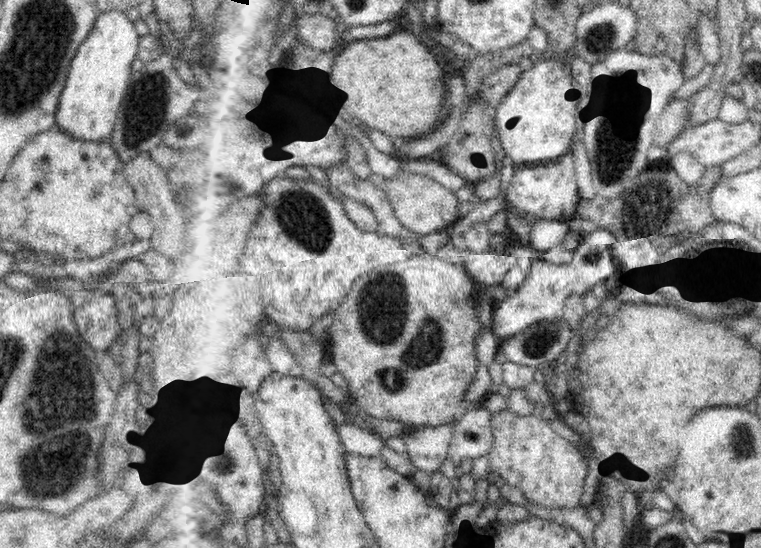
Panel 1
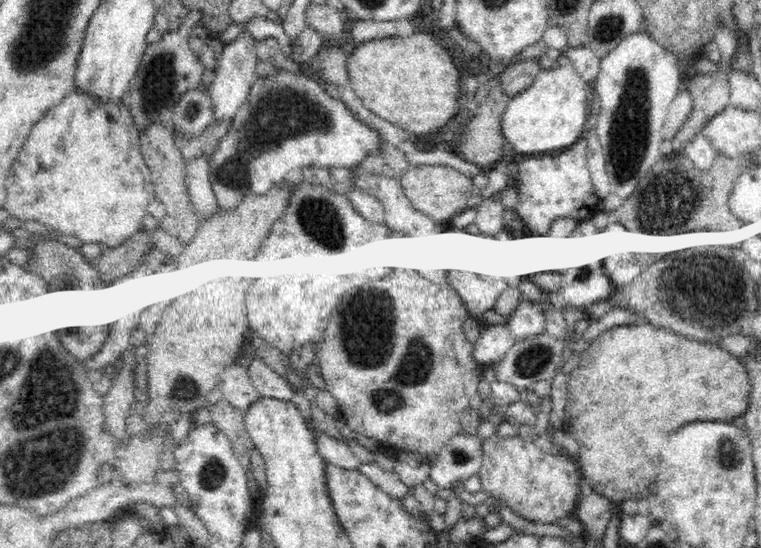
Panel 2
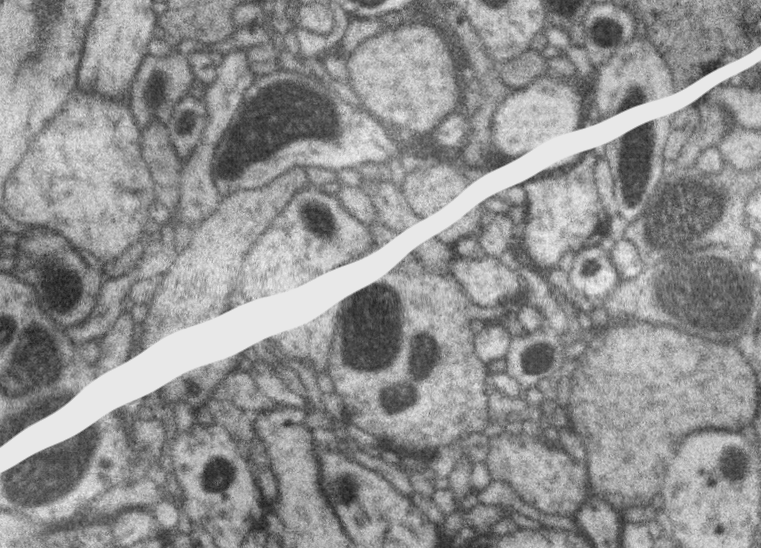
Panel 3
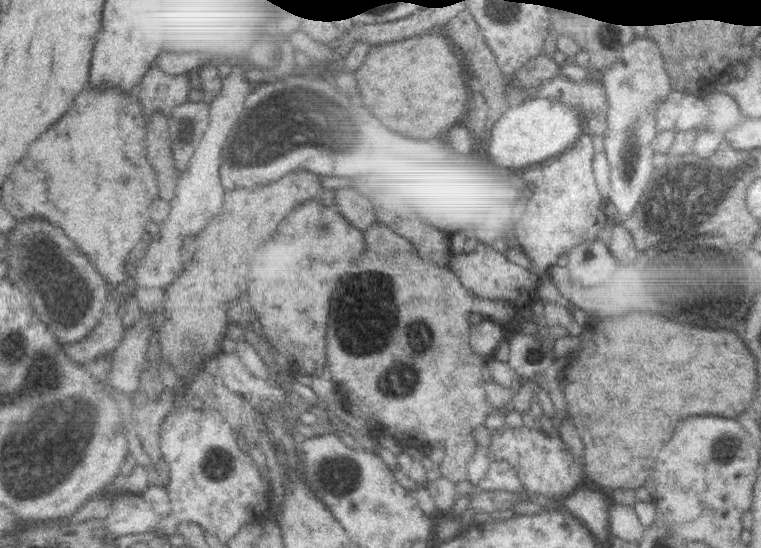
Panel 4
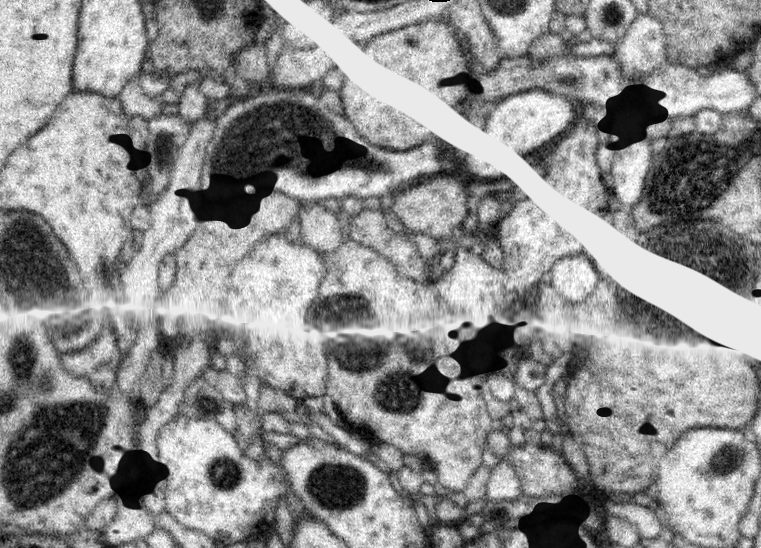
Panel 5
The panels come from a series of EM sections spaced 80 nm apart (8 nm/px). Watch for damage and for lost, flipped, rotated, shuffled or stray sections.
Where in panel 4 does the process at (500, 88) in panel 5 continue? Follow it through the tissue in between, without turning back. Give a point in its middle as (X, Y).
(589, 95)

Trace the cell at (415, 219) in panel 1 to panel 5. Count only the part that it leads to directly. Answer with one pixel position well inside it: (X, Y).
(437, 207)

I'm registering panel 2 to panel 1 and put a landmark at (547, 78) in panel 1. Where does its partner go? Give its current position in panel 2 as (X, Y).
(560, 75)

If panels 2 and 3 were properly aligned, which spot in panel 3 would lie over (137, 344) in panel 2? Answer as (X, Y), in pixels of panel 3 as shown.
(128, 314)

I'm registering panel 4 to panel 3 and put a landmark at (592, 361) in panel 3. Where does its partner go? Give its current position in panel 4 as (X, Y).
(587, 352)

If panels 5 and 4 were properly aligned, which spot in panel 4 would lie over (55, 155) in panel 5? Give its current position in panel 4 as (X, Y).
(71, 146)

